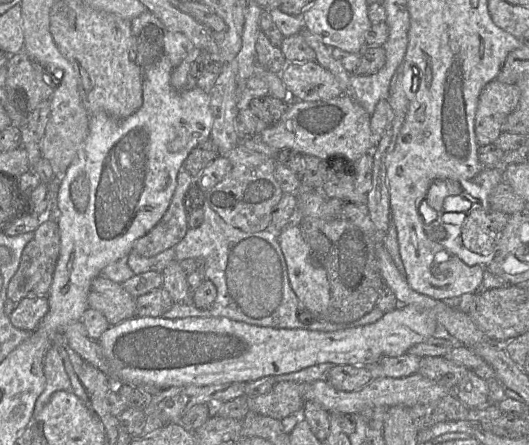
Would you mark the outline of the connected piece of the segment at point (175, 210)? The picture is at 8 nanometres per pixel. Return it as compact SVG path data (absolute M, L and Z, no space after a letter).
M181 169L177 177L177 187L171 203L162 219L146 235L139 238L132 251L143 257L154 257L159 253L174 248L186 235L189 209L185 205L185 196L195 179Z

